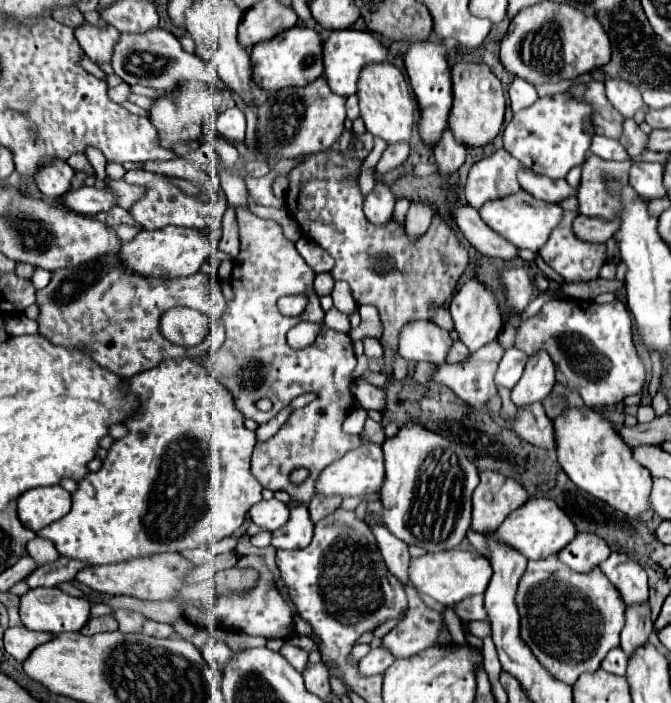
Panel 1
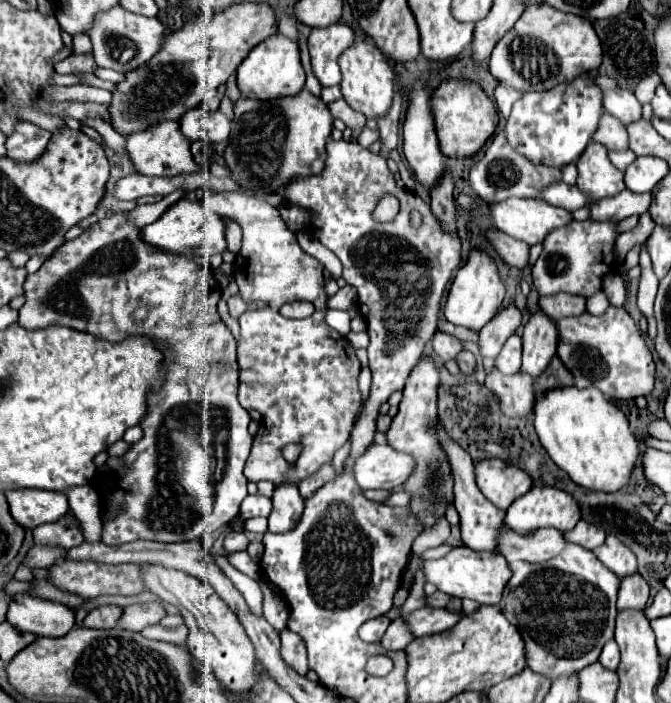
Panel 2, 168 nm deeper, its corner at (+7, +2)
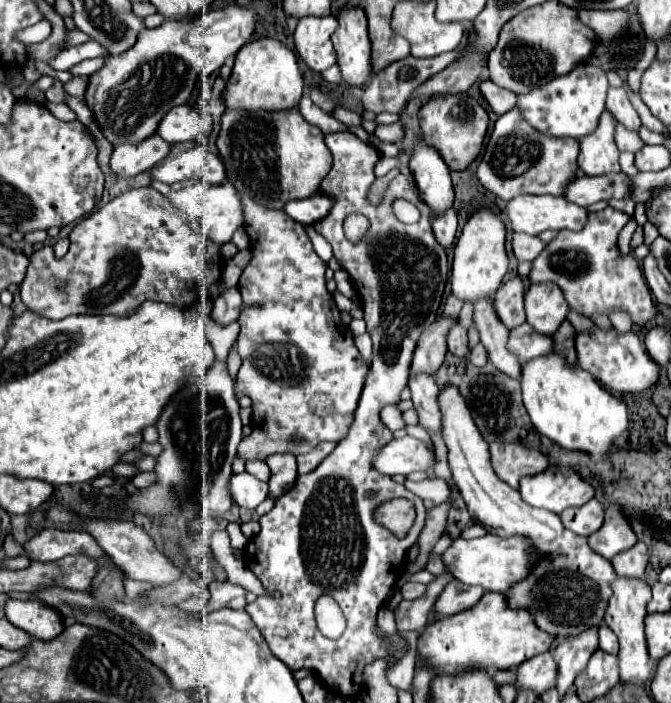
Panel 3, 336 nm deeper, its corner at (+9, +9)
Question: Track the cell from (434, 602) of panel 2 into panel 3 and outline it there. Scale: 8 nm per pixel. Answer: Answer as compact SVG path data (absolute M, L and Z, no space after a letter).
M406 582L402 588L400 588L404 600L416 600L420 596L426 594L426 586L424 584L418 584L418 582Z

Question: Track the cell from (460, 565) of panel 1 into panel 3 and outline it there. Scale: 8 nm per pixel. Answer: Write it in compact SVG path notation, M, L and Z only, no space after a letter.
M486 534L476 540L454 540L450 548L442 554L444 566L450 568L452 578L460 580L468 586L482 586L486 592L500 592L504 594L512 584L520 582L528 576L534 558L526 554L526 540L520 536L500 538L496 534Z

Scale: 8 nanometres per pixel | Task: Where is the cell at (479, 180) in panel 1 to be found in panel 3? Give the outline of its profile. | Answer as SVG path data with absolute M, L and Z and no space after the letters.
M514 108L496 120L482 162L478 164L476 176L488 192L496 194L502 200L512 200L520 194L562 196L566 184L576 178L576 158L578 140L542 136L532 126L528 126L526 120L520 118L518 108Z

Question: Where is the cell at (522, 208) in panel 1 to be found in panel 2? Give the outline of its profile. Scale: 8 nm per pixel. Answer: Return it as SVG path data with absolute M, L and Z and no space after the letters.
M510 197L490 207L496 227L528 245L542 243L544 237L572 221L572 213L554 207L544 199Z

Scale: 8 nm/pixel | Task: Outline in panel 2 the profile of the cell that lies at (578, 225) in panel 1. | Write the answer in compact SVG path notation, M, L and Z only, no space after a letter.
M624 189L620 195L594 201L590 205L590 213L596 221L622 221L630 215L646 213L650 201L650 193L634 193L630 189Z

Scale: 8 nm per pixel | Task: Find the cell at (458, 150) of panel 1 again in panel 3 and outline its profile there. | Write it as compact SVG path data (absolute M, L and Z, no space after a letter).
M448 208L446 212L432 216L434 236L436 236L436 240L438 240L444 248L450 248L450 244L454 242L456 228L458 228L458 218L456 218L454 208Z

